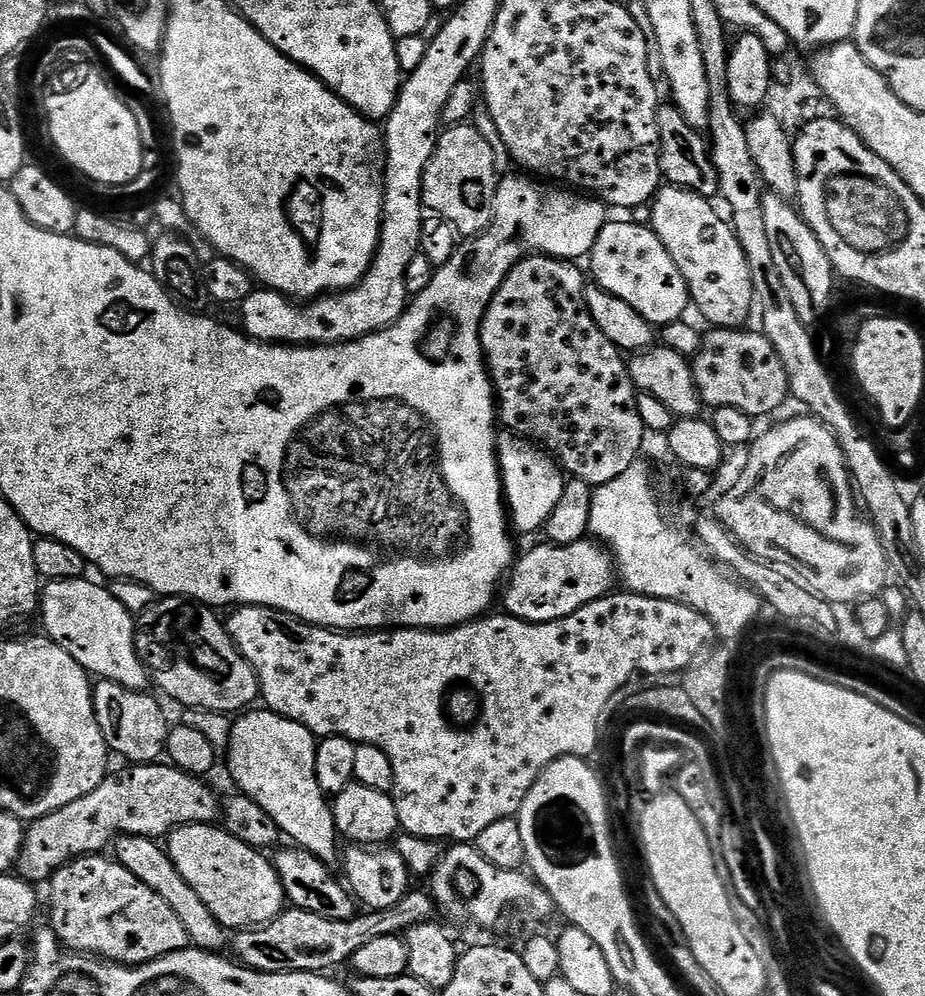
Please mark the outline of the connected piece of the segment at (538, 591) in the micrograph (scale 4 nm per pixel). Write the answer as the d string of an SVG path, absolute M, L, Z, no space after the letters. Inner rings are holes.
M583 538L570 545L542 542L513 563L502 588L503 611L531 624L554 622L609 595L612 583L615 585L617 580L608 550L595 539Z

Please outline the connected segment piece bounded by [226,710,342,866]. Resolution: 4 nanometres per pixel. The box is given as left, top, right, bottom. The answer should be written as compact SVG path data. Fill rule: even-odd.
M248 710L235 717L226 749L228 772L243 795L250 797L280 827L293 845L314 854L322 863L336 866L342 852L336 849L338 833L329 797L318 786L314 774L317 737L312 731L277 712Z

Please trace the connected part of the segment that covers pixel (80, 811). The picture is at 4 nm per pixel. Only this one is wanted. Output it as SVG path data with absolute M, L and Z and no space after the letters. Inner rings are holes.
M168 762L132 764L124 767L128 768L122 769L117 776L115 774L105 776L98 787L90 790L90 794L86 794L86 798L78 798L78 802L70 802L70 806L62 806L62 810L54 810L27 825L18 865L18 875L21 880L40 886L43 880L44 883L51 881L52 875L63 864L75 860L77 856L103 853L108 843L109 847L113 841L122 836L145 836L156 840L167 837L175 828L187 824L215 825L221 819L222 800L216 797L216 792L210 785L204 784L208 782L201 777L186 774L180 768L172 767Z

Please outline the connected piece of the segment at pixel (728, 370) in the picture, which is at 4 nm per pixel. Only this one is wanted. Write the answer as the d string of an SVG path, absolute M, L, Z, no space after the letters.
M716 328L712 333L705 335L700 341L700 349L697 350L696 355L691 357L690 363L692 365L692 373L694 374L694 382L696 383L696 393L700 396L701 401L705 405L709 404L709 409L715 410L718 408L733 408L734 410L742 410L748 416L759 418L759 416L768 416L771 412L776 412L784 404L784 399L789 399L790 393L788 390L788 379L786 378L786 370L782 366L782 358L778 358L778 354L774 350L771 342L765 338L763 331L756 330L756 332L744 332L748 330L737 330L734 328Z

